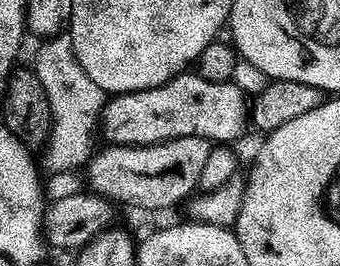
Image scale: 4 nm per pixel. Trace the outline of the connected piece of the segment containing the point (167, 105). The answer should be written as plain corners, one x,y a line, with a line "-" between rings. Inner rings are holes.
184,70
156,88
146,88
140,92
121,92
106,101
97,121
97,132
107,139
111,146
143,148
147,144
161,144
166,140
176,140
182,136
200,136
212,142
231,142
243,130
245,124
245,104
243,92
234,82
219,83
207,81
194,71

